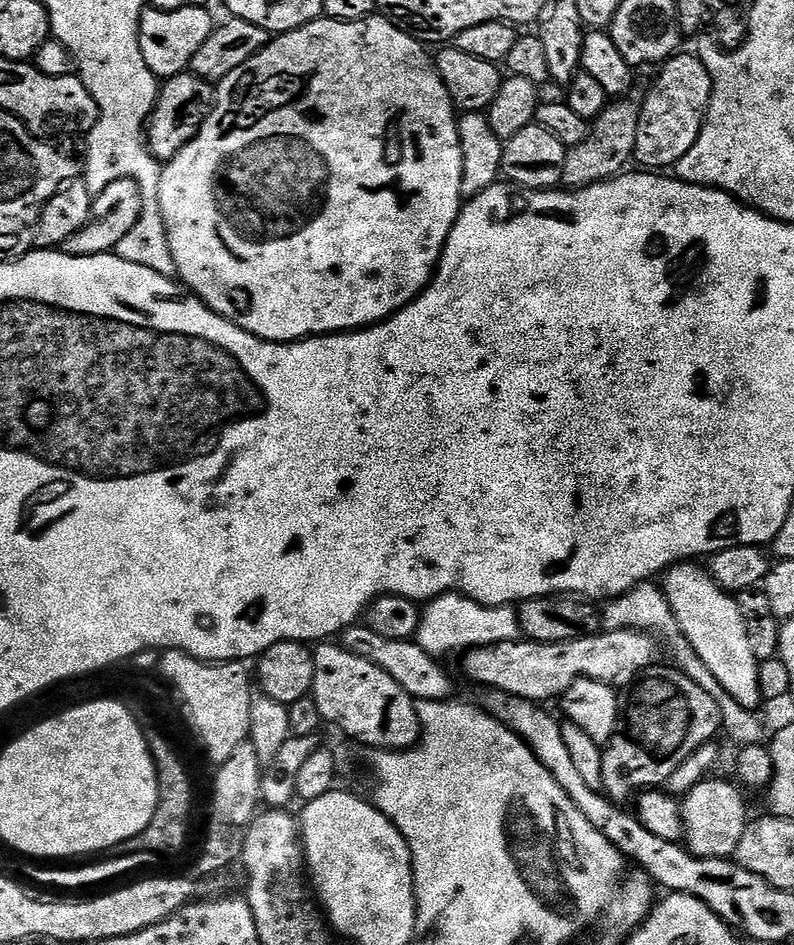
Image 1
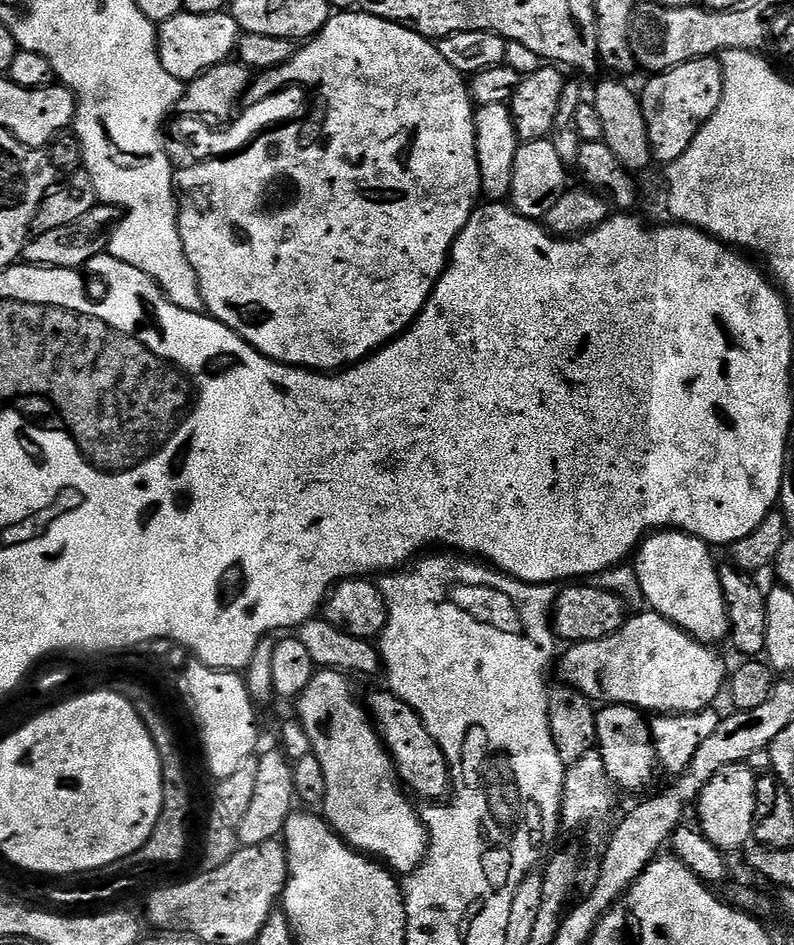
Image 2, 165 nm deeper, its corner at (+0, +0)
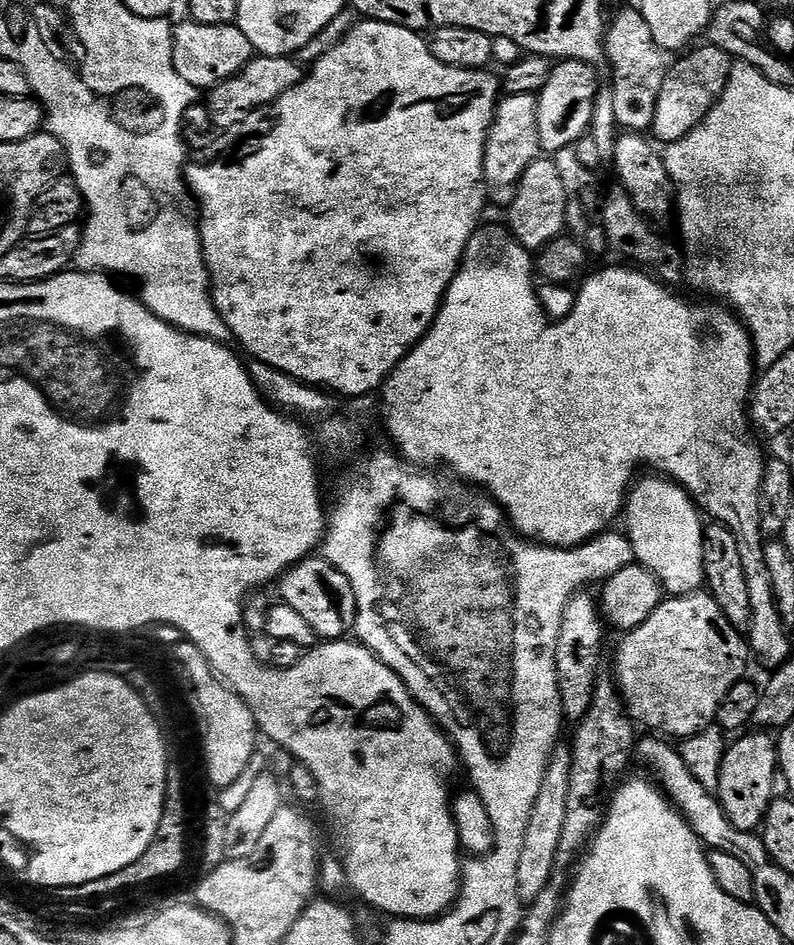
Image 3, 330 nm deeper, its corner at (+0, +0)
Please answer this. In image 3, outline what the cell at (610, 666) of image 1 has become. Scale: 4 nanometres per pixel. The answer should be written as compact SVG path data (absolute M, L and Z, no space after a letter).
M706 590L691 592L689 596L674 596L661 600L658 610L654 610L654 614L650 614L650 618L646 618L646 622L642 622L642 626L638 626L633 632L627 633L621 640L624 641L616 648L614 679L617 688L620 689L620 695L624 698L624 705L628 707L628 712L637 725L643 726L645 724L648 730L664 738L693 736L704 728L713 727L718 714L718 706L722 706L722 698L726 698L730 686L734 686L740 680L745 679L747 672L744 671L748 668L748 660L750 661L750 645L742 635L741 629L730 626L730 618L726 618L726 614L722 614L718 602L714 602L714 598Z

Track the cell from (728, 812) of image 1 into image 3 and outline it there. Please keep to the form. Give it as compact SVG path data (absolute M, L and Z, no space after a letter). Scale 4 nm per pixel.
M749 731L729 743L722 762L718 793L726 818L730 818L730 822L734 822L738 830L747 832L756 832L764 823L764 815L773 802L771 791L774 774L778 769L777 741L773 737L771 740L767 731L755 731Z

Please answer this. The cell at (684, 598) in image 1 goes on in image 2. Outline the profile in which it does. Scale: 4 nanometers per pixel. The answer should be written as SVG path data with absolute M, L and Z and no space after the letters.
M657 530L644 537L640 547L634 553L634 567L638 574L638 586L642 586L644 604L659 616L664 616L688 632L696 640L706 645L719 645L719 640L727 641L728 611L722 594L722 582L718 569L718 560L712 557L713 549L705 540L699 540L688 532L675 530Z

